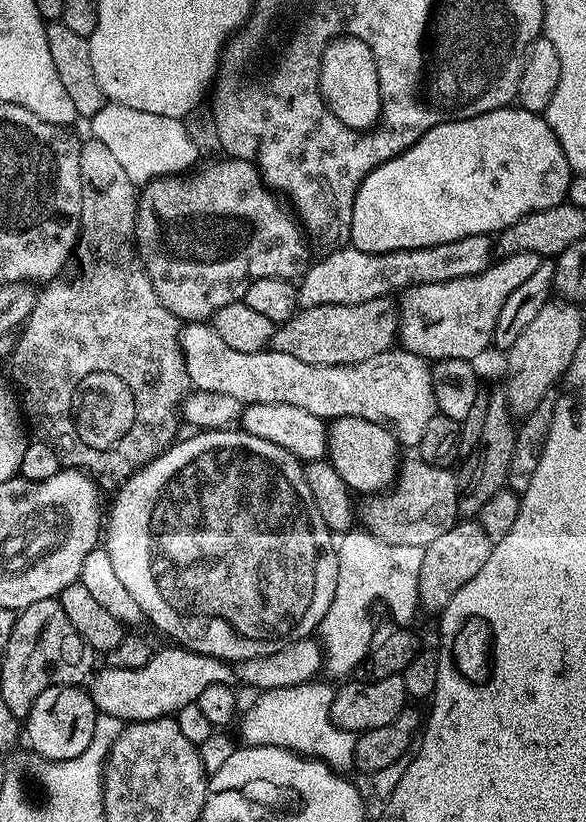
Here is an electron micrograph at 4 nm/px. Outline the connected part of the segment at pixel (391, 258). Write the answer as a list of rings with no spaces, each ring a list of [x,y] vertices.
[[[474,234],[466,238],[458,238],[454,242],[442,242],[438,246],[426,246],[425,248],[415,248],[414,250],[398,250],[397,252],[363,252],[351,246],[345,246],[329,251],[329,256],[324,256],[320,261],[313,263],[308,271],[298,280],[298,304],[300,308],[313,308],[314,306],[330,306],[331,304],[357,304],[358,302],[370,302],[374,298],[383,296],[391,297],[393,294],[403,293],[405,290],[418,286],[419,284],[433,284],[434,282],[450,282],[454,278],[466,278],[474,274],[482,274],[489,268],[494,258],[494,240],[491,235],[483,236]]]

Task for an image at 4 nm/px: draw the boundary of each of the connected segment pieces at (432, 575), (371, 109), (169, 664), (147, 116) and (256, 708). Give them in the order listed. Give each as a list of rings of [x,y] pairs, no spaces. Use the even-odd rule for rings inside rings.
[[[464,518],[457,522],[446,534],[434,538],[434,542],[423,547],[422,570],[418,578],[418,590],[420,591],[420,604],[423,607],[443,610],[448,605],[450,598],[482,570],[482,565],[488,561],[492,553],[494,541],[482,530],[479,522],[472,518]]]
[[[336,30],[322,42],[320,90],[326,106],[350,126],[374,122],[378,112],[378,58],[374,48],[348,30]]]
[[[168,647],[172,648],[153,651],[149,661],[137,669],[101,667],[90,680],[90,695],[96,704],[97,713],[125,722],[157,720],[163,716],[172,716],[182,710],[182,706],[194,704],[206,686],[233,683],[233,669],[225,661],[191,652],[189,648]]]
[[[106,102],[88,124],[89,135],[106,146],[106,150],[121,163],[132,184],[137,186],[146,186],[155,179],[181,175],[180,172],[192,167],[200,156],[198,146],[190,138],[183,121],[131,109],[128,104]]]
[[[323,680],[308,681],[292,687],[278,687],[263,691],[261,696],[241,715],[241,740],[247,747],[284,748],[301,755],[321,759],[336,771],[344,772],[352,768],[354,746],[357,735],[337,727],[332,720],[335,689]]]

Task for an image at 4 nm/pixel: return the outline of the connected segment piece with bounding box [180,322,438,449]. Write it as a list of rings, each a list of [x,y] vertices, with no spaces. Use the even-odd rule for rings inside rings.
[[[188,322],[180,330],[180,354],[188,383],[195,391],[230,394],[245,406],[262,402],[286,402],[318,414],[325,422],[338,418],[366,418],[394,434],[405,449],[415,449],[430,418],[438,415],[429,361],[396,346],[366,362],[342,366],[318,366],[290,354],[265,350],[242,354],[226,346],[208,322]]]

